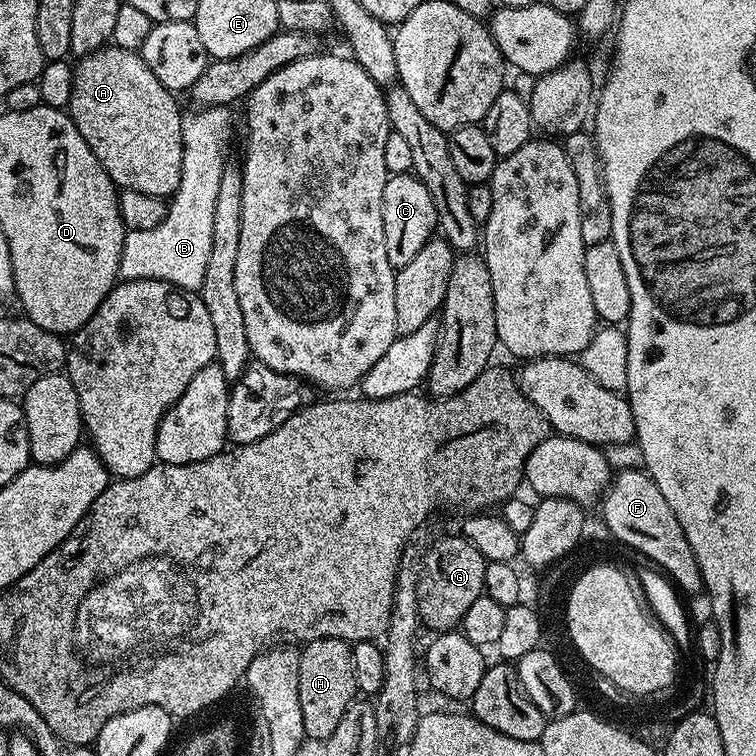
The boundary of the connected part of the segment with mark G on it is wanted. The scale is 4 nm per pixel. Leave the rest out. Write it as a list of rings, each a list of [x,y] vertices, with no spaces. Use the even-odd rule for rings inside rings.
[[[462,534],[448,536],[440,540],[424,556],[424,565],[419,565],[416,578],[416,593],[418,594],[418,610],[423,627],[436,628],[437,633],[447,632],[459,625],[460,619],[470,610],[474,598],[484,595],[484,579],[488,561],[484,555]]]

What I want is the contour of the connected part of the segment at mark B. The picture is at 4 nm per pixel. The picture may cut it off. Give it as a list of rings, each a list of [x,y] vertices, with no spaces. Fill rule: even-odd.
[[[201,107],[196,112],[184,116],[182,126],[182,178],[178,182],[176,195],[171,197],[168,213],[154,230],[125,231],[120,255],[121,281],[125,280],[165,280],[176,288],[199,290],[206,274],[206,261],[210,259],[210,241],[214,231],[214,205],[218,199],[218,182],[222,182],[222,170],[226,166],[224,147],[228,144],[228,123],[232,116],[227,107]]]

